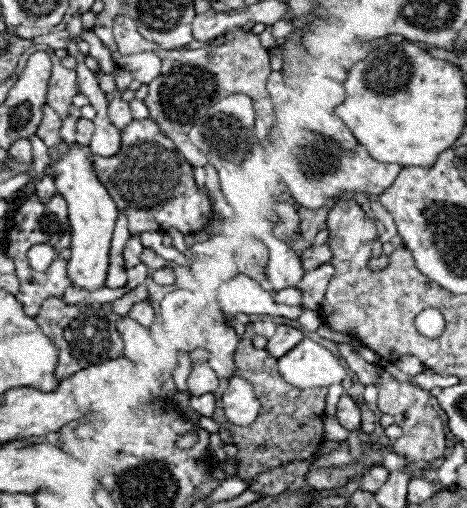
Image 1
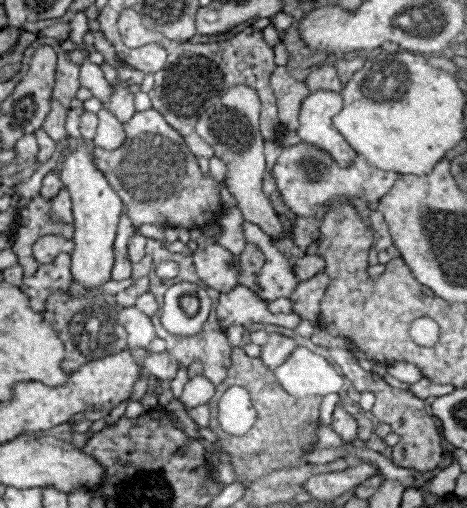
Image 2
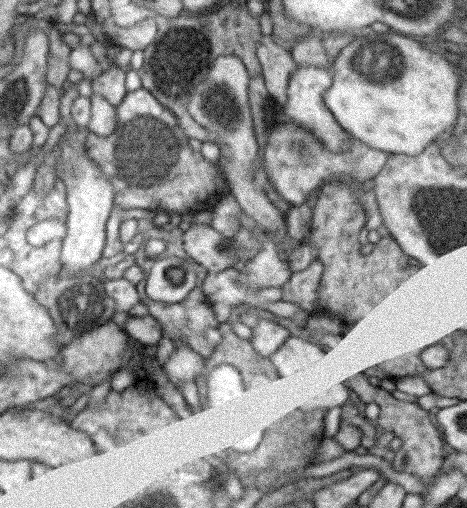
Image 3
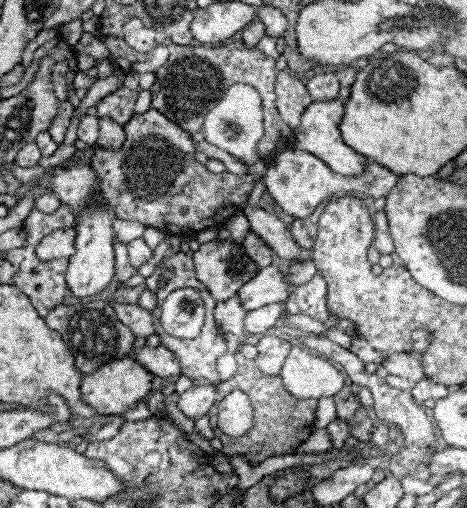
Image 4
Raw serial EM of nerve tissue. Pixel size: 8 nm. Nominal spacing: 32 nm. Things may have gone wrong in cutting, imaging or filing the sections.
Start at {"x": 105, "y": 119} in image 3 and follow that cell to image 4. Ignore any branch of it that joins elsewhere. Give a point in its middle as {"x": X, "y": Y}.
{"x": 112, "y": 135}

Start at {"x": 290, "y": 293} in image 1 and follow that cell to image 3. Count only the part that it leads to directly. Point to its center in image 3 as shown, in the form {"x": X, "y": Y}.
{"x": 272, "y": 295}

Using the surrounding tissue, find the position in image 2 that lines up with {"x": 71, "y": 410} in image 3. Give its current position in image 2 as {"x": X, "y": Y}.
{"x": 83, "y": 437}

